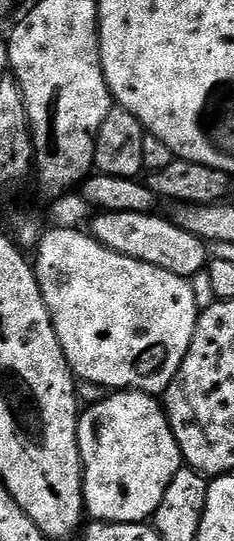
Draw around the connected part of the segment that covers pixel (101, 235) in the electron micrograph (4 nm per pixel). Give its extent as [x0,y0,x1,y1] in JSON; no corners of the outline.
[88,212,210,279]

